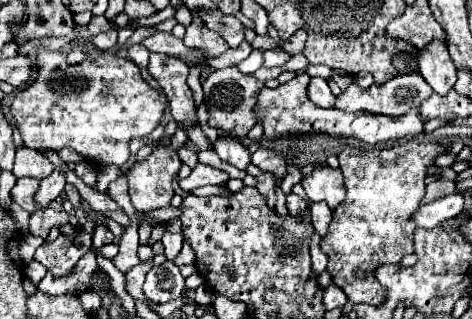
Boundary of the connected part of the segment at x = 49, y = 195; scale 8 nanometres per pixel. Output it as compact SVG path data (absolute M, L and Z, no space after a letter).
M58 169L48 179L42 179L40 187L36 191L36 197L34 197L36 199L36 211L34 213L42 213L50 205L50 201L56 199L64 191L64 183L66 181Z

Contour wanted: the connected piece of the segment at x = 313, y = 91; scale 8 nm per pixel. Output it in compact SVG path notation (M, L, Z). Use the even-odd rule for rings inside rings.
M312 77L308 85L308 97L318 105L318 107L334 107L336 95L330 91L328 81L320 77Z

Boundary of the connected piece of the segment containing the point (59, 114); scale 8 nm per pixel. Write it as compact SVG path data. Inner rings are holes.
M74 25L74 31L78 35L68 45L72 51L80 49L84 61L70 65L64 49L54 51L40 45L36 49L38 75L26 89L14 93L10 111L30 149L40 151L50 147L60 151L60 147L72 147L88 163L124 165L130 153L130 139L146 137L156 129L166 107L166 97L142 79L140 67L132 59L98 49L92 43L88 25ZM90 51L96 51L98 57L90 59Z

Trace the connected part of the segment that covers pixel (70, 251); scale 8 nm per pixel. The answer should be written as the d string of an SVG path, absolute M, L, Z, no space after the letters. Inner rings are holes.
M80 233L80 243L74 243L66 237L58 237L54 243L44 243L36 249L34 259L40 261L42 265L48 267L48 271L56 277L62 279L72 271L72 267L78 263L78 259L90 251L92 237L86 233Z

